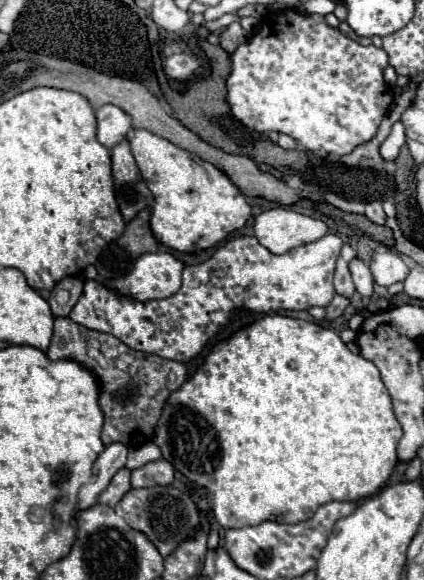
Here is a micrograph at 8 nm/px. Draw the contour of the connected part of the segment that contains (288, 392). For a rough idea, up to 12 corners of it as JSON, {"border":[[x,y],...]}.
{"border":[[268,314],[168,398],[224,528],[386,486],[402,428],[336,332]]}

